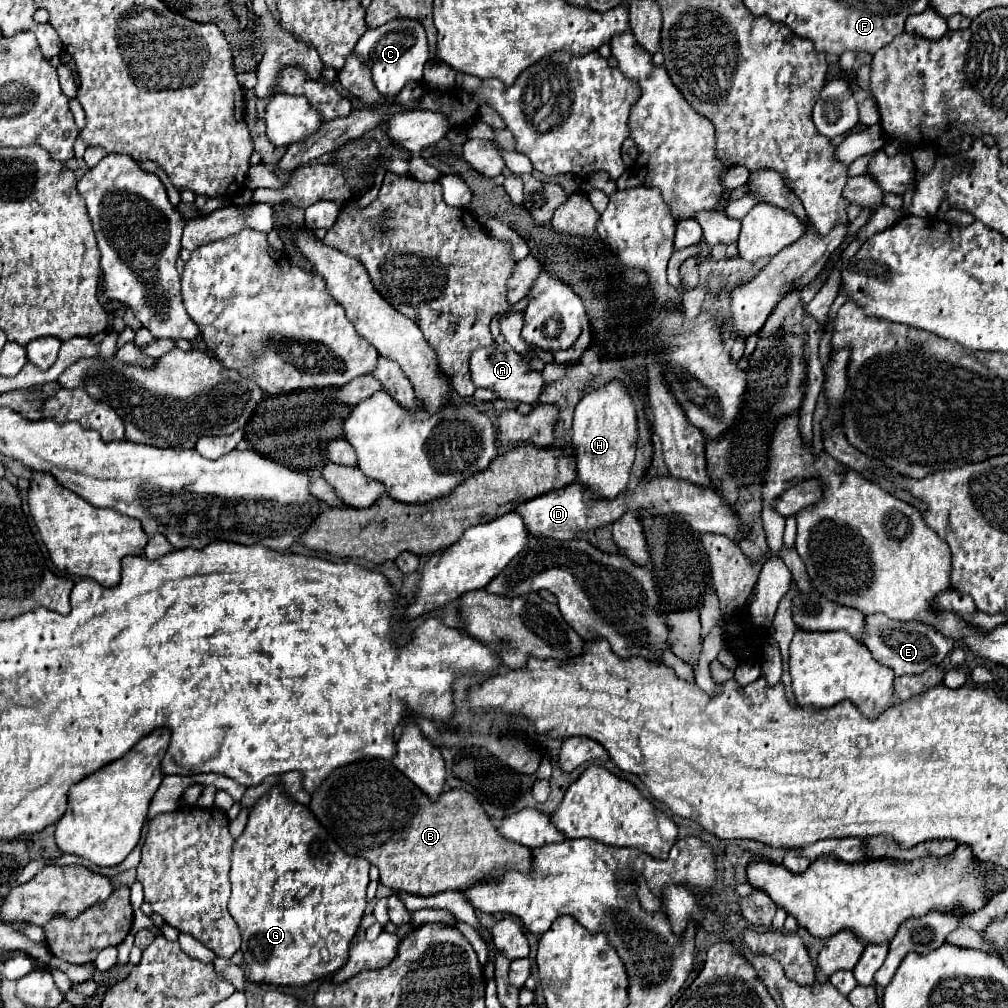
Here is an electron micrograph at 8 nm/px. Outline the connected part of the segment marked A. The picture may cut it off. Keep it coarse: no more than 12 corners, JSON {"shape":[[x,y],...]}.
{"shape":[[507,343],[469,357],[475,387],[535,403],[543,377]]}

